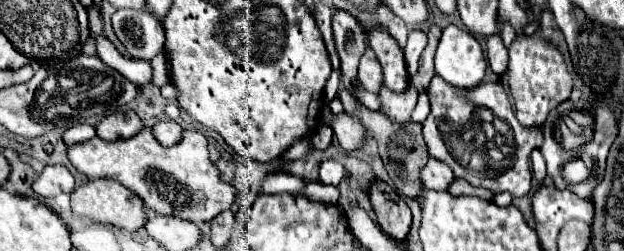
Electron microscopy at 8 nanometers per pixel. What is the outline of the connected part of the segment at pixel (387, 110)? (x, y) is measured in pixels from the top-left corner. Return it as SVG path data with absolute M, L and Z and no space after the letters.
M385 87L379 91L377 99L379 99L379 105L381 105L381 113L391 121L391 123L397 123L397 125L403 125L411 119L411 113L417 105L417 91L413 87L407 87L405 95L395 95L393 91L387 91Z

